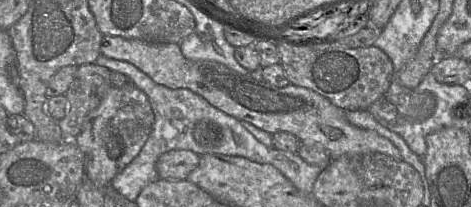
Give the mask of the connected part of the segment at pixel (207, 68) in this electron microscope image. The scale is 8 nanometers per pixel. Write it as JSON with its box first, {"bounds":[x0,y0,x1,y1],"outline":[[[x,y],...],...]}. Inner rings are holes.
{"bounds":[100,35,402,160],"outline":[[[103,35],[100,53],[105,57],[133,64],[160,85],[170,89],[189,89],[224,113],[240,121],[247,121],[270,134],[291,133],[302,144],[322,148],[331,160],[343,155],[374,152],[386,154],[396,160],[402,159],[400,151],[389,139],[375,131],[352,125],[346,118],[345,110],[311,89],[291,83],[280,88],[249,75],[241,75],[216,61],[191,61],[182,54],[178,43],[149,43]]]}

